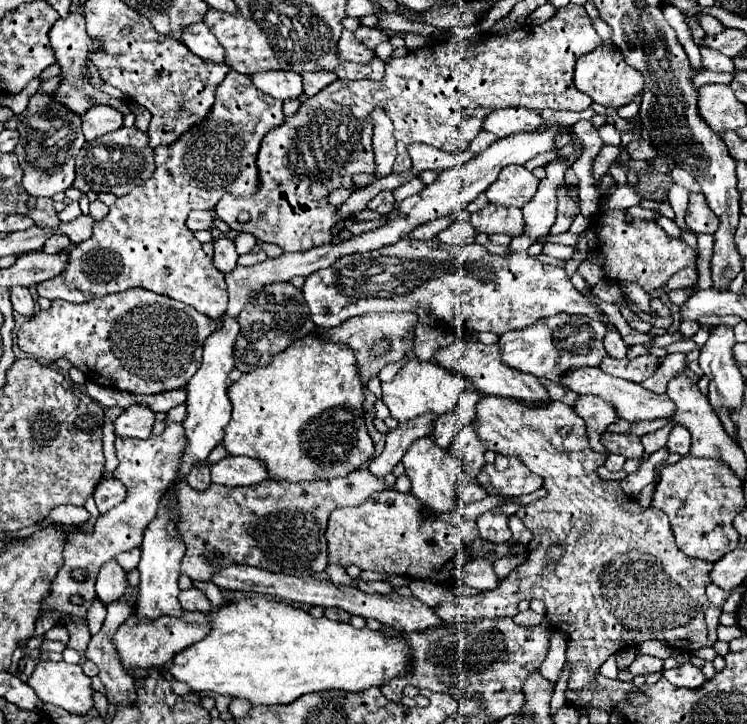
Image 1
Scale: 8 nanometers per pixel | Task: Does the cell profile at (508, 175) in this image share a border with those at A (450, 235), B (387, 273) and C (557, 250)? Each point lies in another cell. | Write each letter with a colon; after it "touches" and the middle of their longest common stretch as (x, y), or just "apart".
A: apart
B: touches (533, 197)
C: apart

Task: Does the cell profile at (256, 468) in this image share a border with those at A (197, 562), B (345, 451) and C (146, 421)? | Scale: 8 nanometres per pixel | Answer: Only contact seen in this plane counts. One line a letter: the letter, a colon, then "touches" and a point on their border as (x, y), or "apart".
A: touches (240, 485)
B: touches (255, 458)
C: apart

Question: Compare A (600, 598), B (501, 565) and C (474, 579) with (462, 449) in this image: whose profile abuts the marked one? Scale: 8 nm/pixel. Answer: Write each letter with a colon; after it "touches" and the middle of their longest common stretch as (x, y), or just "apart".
A: touches (478, 436)
B: apart
C: apart

